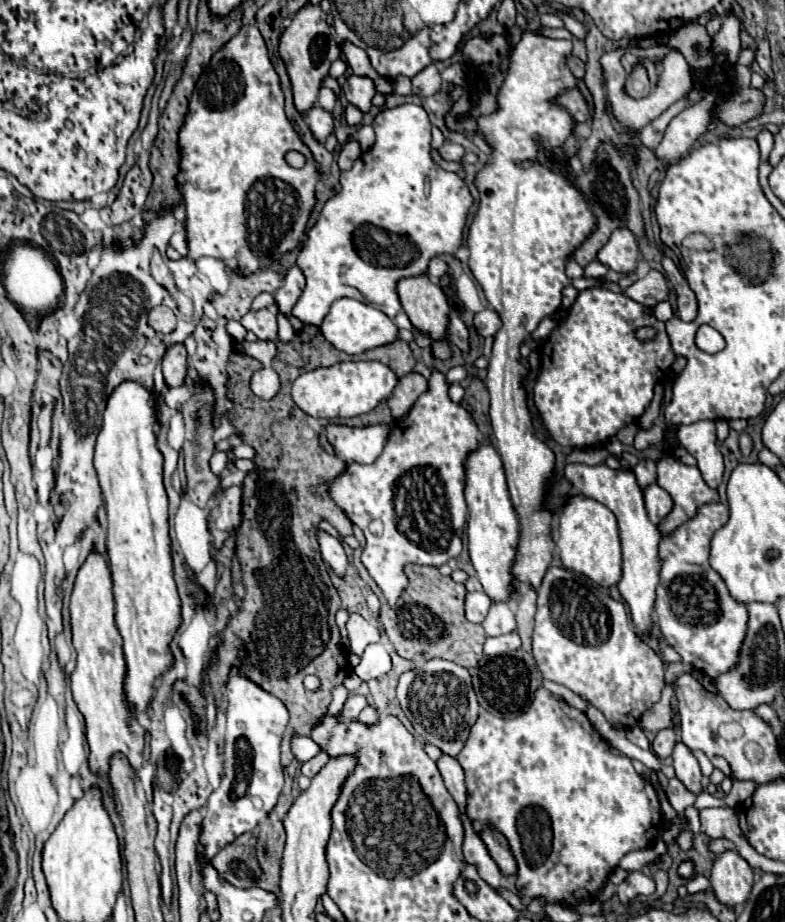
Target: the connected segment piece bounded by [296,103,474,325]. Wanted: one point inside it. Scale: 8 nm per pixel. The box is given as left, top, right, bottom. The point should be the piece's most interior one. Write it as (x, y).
(416, 210)

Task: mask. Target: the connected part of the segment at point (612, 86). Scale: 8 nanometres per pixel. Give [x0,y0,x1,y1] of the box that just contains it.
[602,47,692,133]

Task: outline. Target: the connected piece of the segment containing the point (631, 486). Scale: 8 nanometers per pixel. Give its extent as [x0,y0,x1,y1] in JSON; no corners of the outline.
[564,463,660,635]

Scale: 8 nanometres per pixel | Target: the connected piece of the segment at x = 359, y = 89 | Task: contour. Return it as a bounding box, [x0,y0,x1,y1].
[342,75,376,111]

